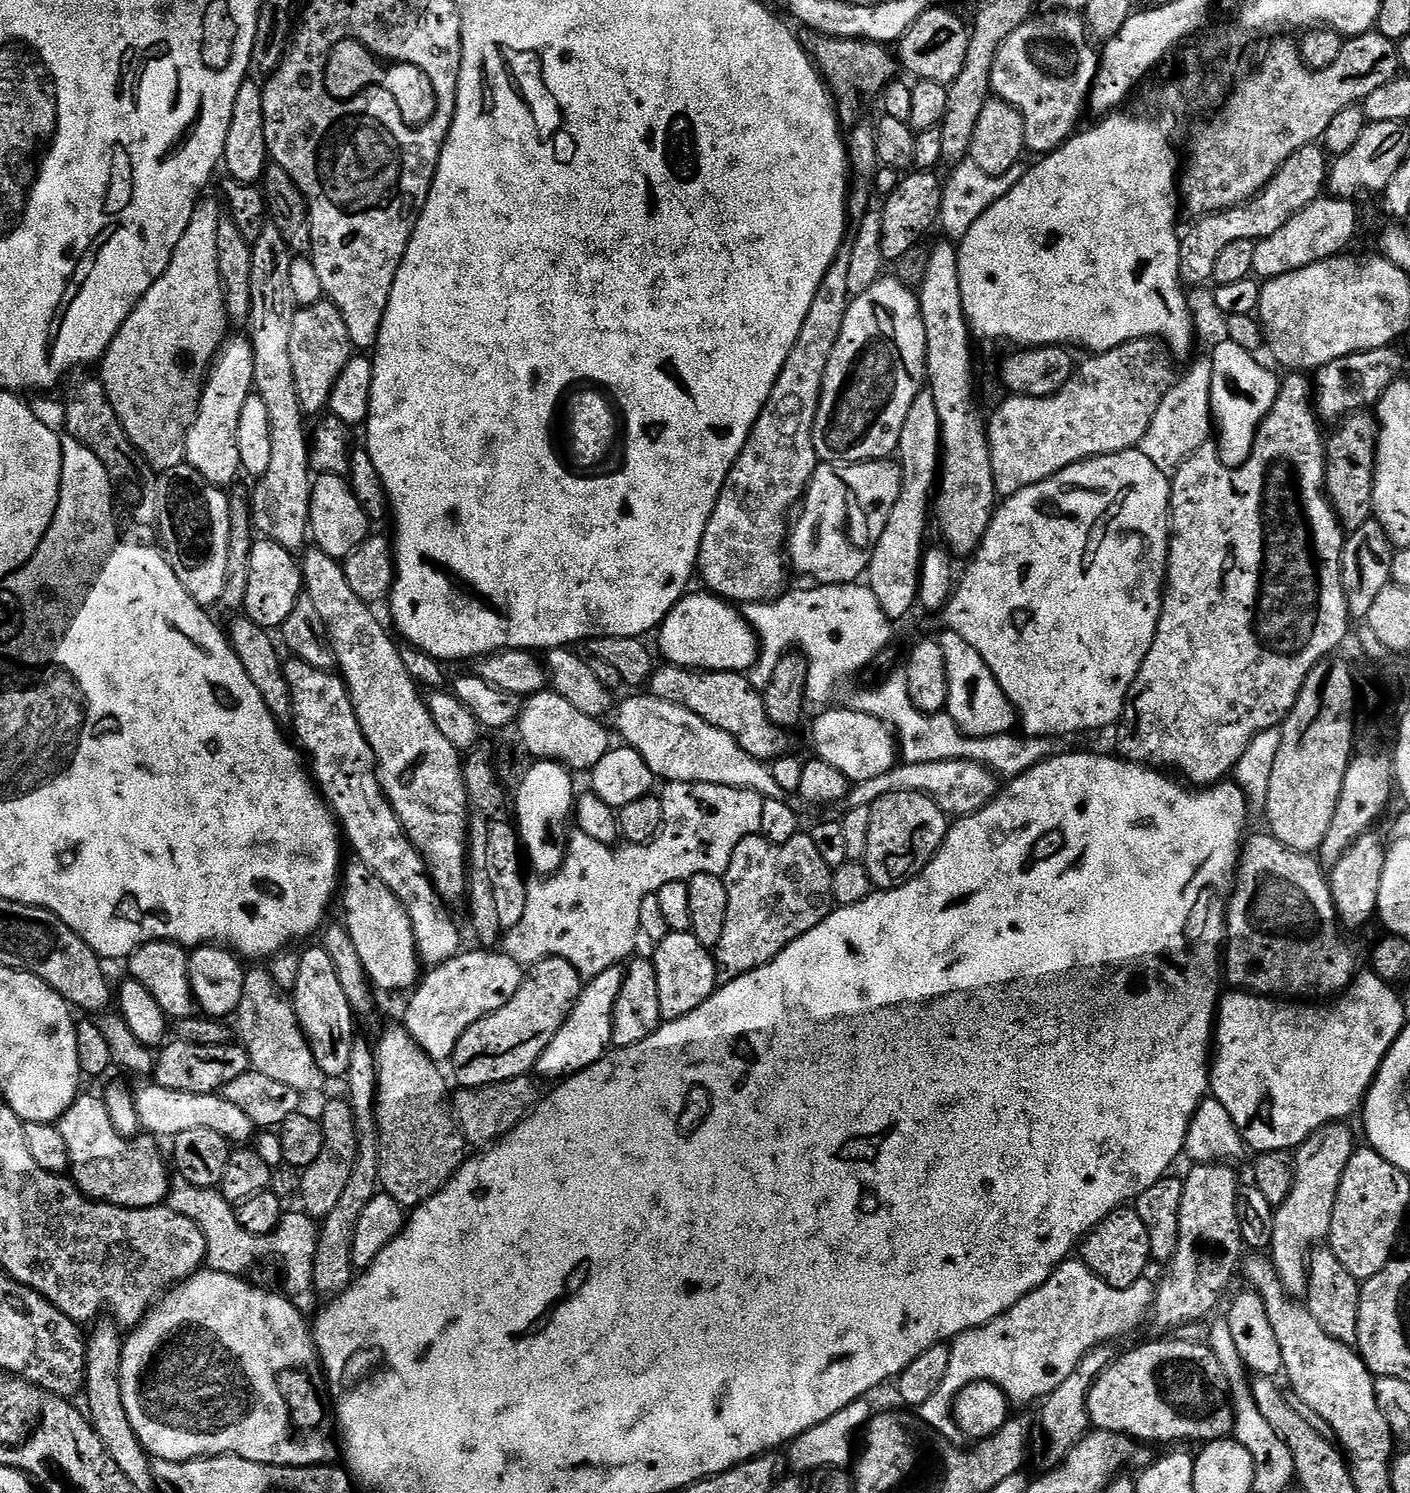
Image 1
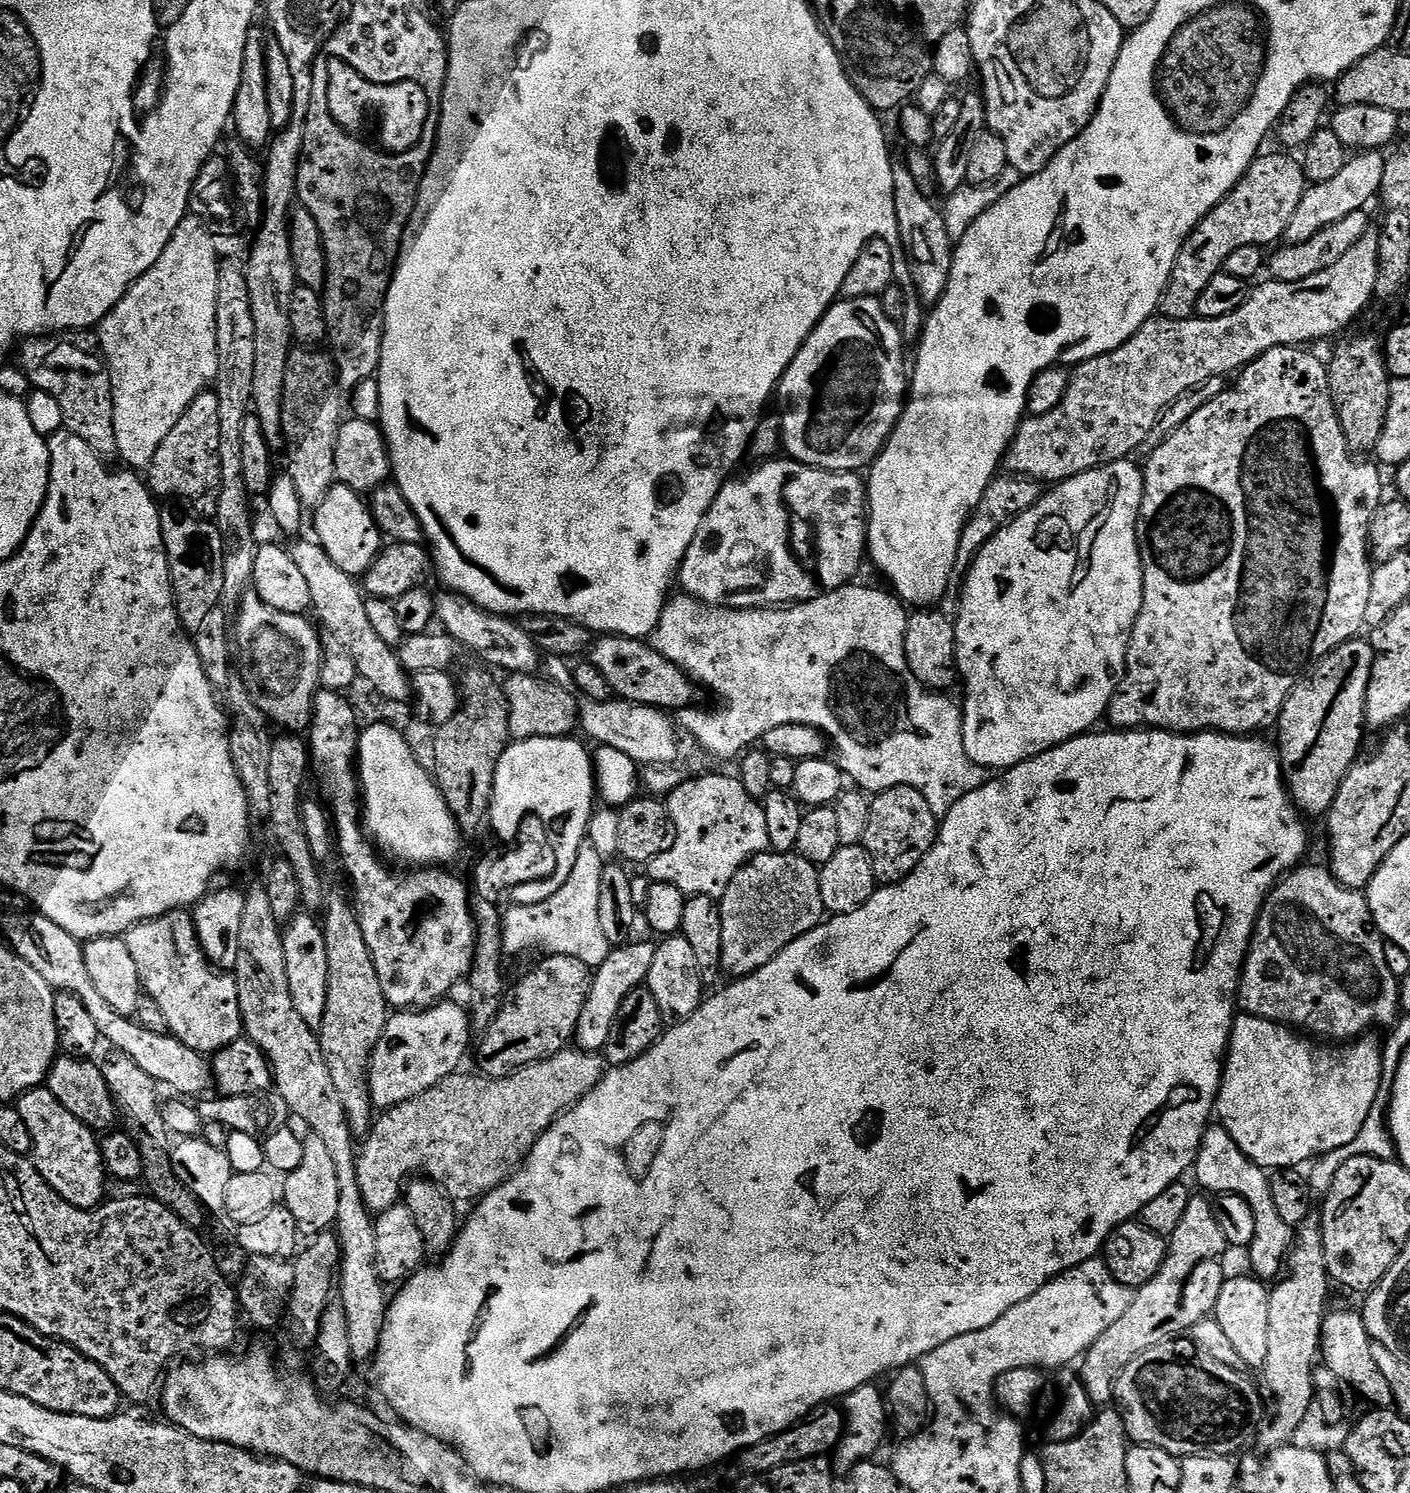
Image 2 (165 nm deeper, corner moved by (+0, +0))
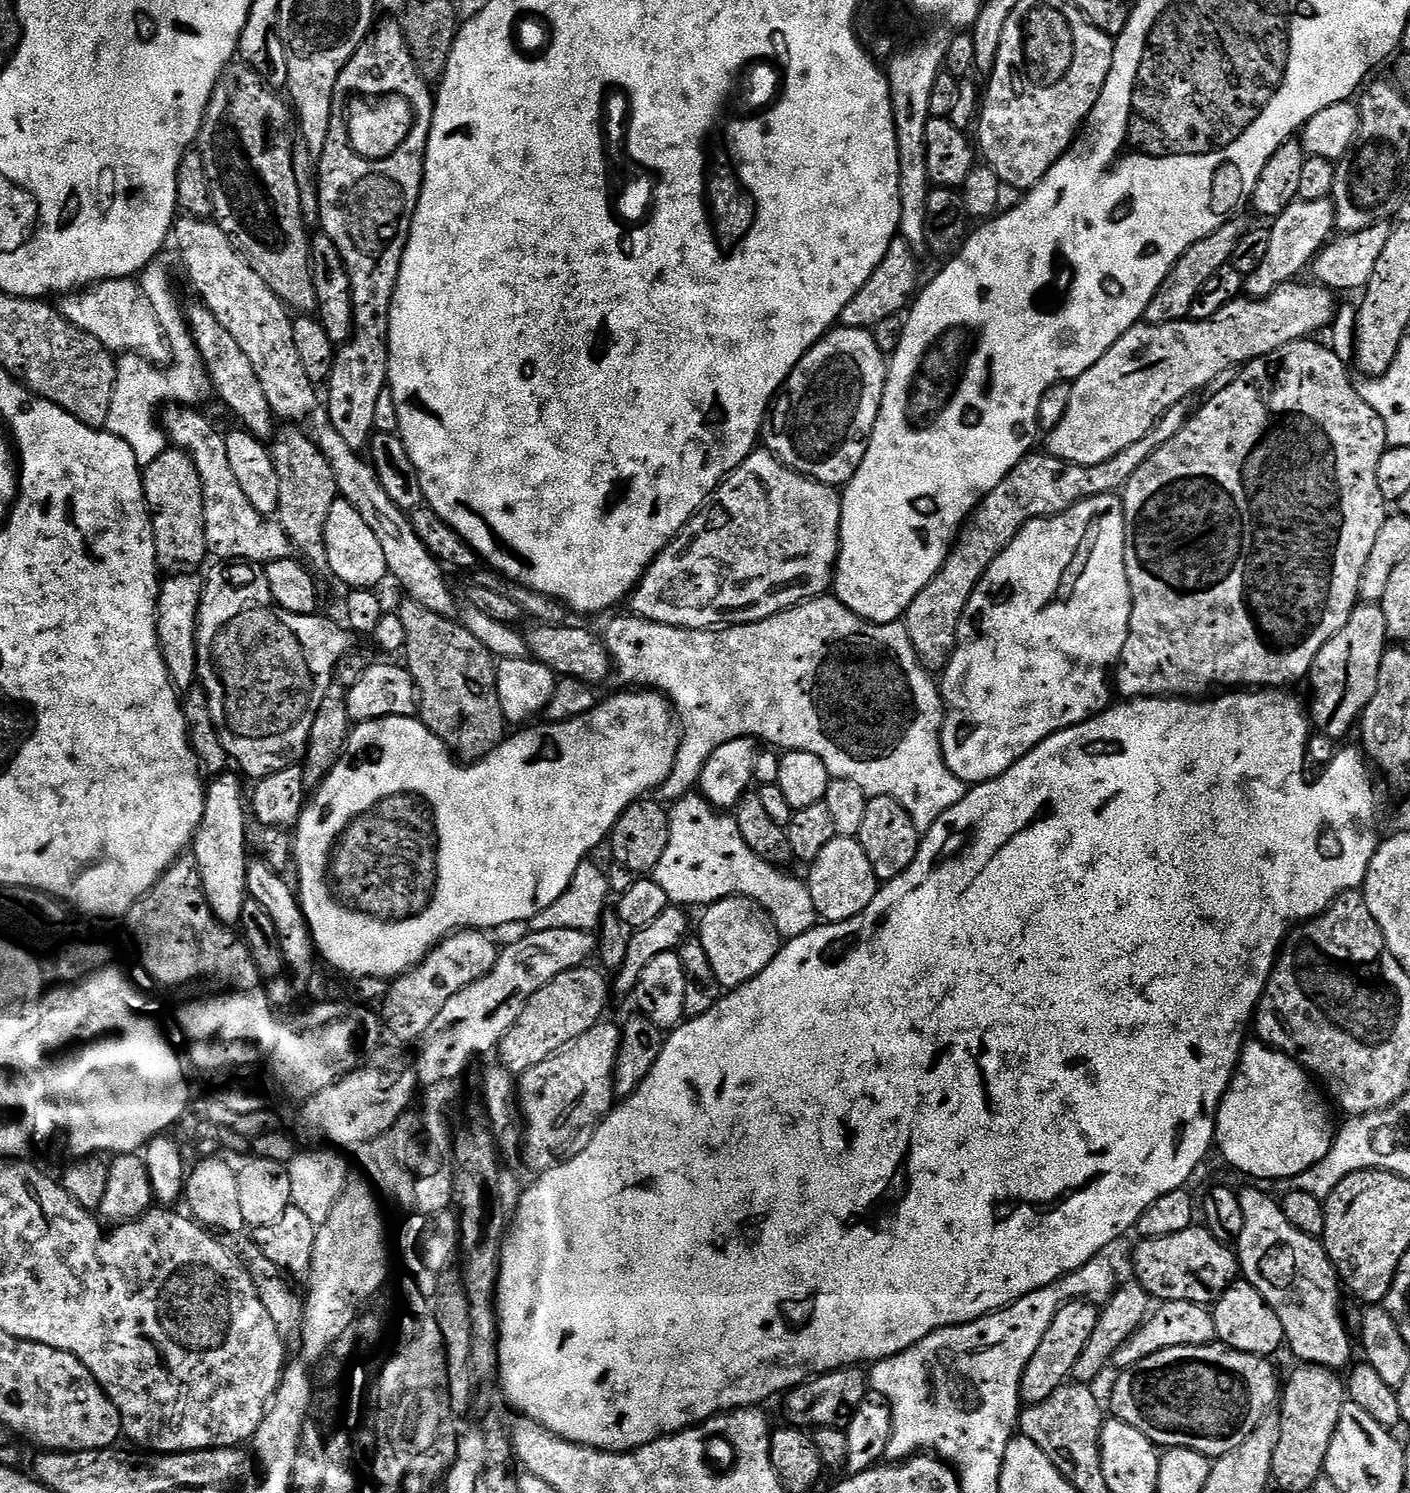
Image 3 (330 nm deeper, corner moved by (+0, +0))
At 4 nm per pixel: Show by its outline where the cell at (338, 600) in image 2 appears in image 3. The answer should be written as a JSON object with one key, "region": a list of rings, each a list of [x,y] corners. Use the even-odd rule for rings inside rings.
{"region":[[[168,406],[162,412],[162,427],[171,443],[181,452],[189,453],[198,470],[198,478],[202,478],[202,494],[204,495],[204,533],[209,553],[217,552],[221,561],[246,560],[250,564],[267,565],[269,560],[286,560],[293,555],[294,549],[290,538],[282,530],[279,519],[263,516],[254,506],[250,506],[250,498],[242,494],[242,486],[238,486],[238,478],[234,478],[234,470],[230,470],[230,457],[226,455],[225,433],[219,432],[202,413],[196,412],[192,406]]]}

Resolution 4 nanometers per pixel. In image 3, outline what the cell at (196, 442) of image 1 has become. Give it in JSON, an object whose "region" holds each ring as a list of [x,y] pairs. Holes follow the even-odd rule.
{"region":[[[169,447],[161,456],[154,458],[142,472],[144,501],[152,516],[152,529],[156,543],[156,563],[161,569],[192,570],[209,555],[204,533],[204,495],[202,478],[194,466],[191,455],[179,448]]]}

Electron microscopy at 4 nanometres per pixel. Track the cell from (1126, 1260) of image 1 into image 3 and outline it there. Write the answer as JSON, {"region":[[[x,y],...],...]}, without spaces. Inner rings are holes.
{"region":[[[1193,1226],[1166,1238],[1140,1238],[1132,1252],[1135,1283],[1143,1286],[1156,1302],[1194,1302],[1215,1305],[1221,1294],[1241,1275],[1240,1261],[1231,1247],[1210,1234],[1207,1227]]]}

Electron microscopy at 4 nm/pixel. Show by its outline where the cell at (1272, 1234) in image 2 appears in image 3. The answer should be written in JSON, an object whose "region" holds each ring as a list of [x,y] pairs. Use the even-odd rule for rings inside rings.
{"region":[[[1256,1188],[1239,1189],[1238,1195],[1242,1202],[1242,1234],[1236,1239],[1234,1251],[1240,1261],[1240,1270],[1243,1279],[1247,1283],[1254,1285],[1258,1290],[1258,1294],[1262,1294],[1262,1298],[1266,1298],[1268,1305],[1274,1310],[1274,1314],[1278,1314],[1278,1322],[1282,1322],[1282,1330],[1284,1331],[1284,1338],[1287,1347],[1292,1347],[1292,1352],[1297,1356],[1297,1361],[1305,1364],[1316,1364],[1324,1368],[1341,1370],[1340,1368],[1347,1369],[1353,1363],[1352,1360],[1352,1344],[1354,1348],[1354,1336],[1344,1329],[1344,1316],[1340,1313],[1340,1292],[1342,1293],[1342,1285],[1340,1277],[1336,1275],[1336,1267],[1330,1262],[1330,1258],[1326,1254],[1323,1243],[1315,1236],[1307,1236],[1302,1234],[1302,1230],[1298,1230],[1294,1226],[1290,1226],[1290,1222],[1286,1222],[1286,1214],[1280,1208],[1279,1203],[1274,1199],[1271,1200],[1264,1192],[1259,1192]]]}

